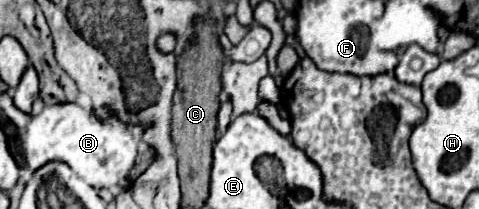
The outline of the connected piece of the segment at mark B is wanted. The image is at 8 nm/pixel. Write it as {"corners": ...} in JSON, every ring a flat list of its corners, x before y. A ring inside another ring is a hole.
{"corners":[[66,103,44,107,42,113,34,115,25,130,20,133,23,135,21,145,24,157,32,171,48,159,60,155,60,161,68,163,76,177,100,189,114,187,120,183,120,179,126,177,138,157,138,143,144,129,144,123,140,123,138,127,126,127,116,117,108,121,90,121,90,113,86,113,76,103]]}

